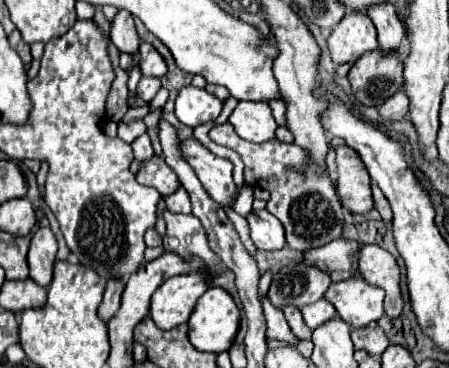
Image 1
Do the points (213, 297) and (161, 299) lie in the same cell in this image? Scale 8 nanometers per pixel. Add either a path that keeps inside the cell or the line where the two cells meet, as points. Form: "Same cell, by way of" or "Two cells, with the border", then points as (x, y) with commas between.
Two cells, with the border (187, 323), (193, 314), (198, 300), (209, 288), (209, 285)

